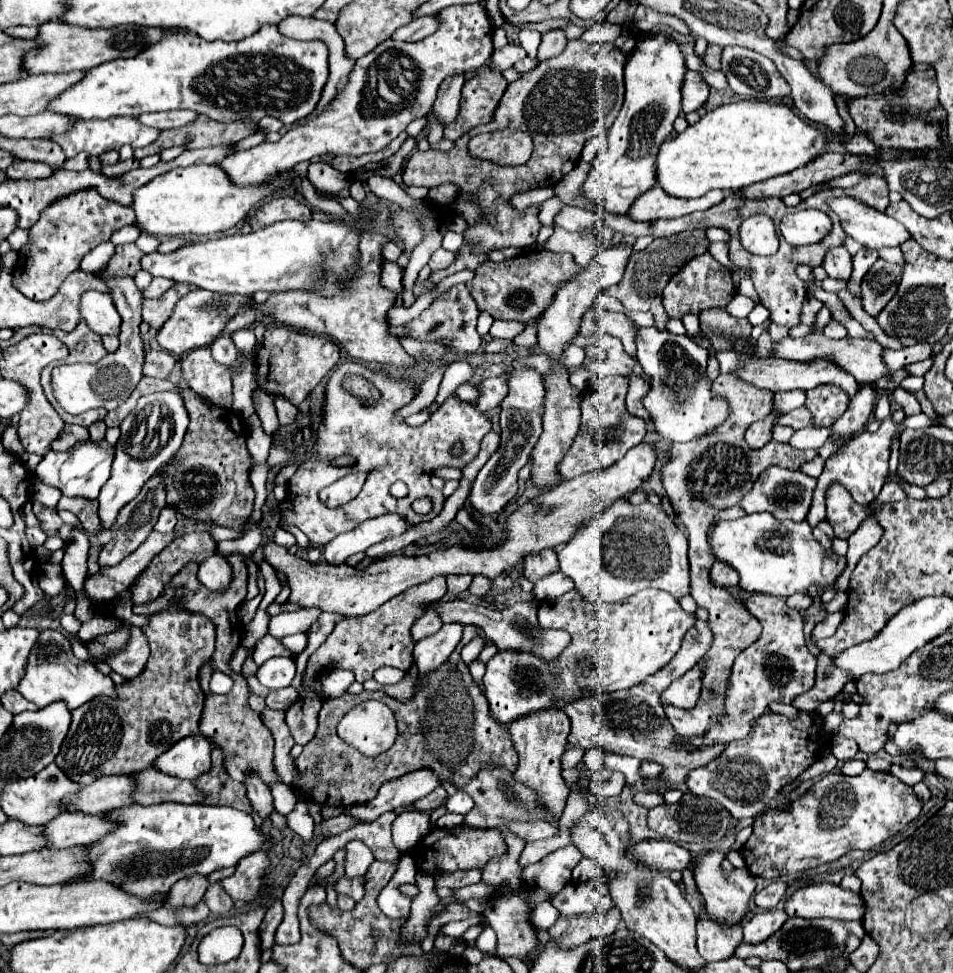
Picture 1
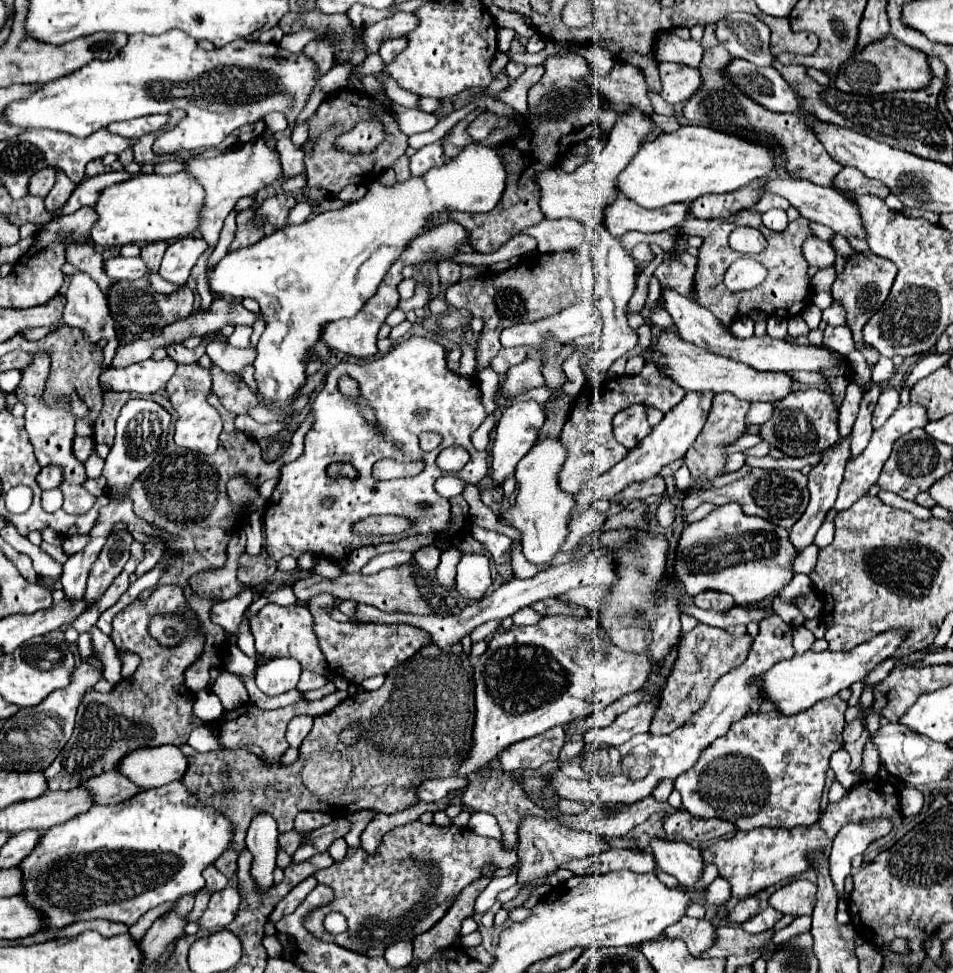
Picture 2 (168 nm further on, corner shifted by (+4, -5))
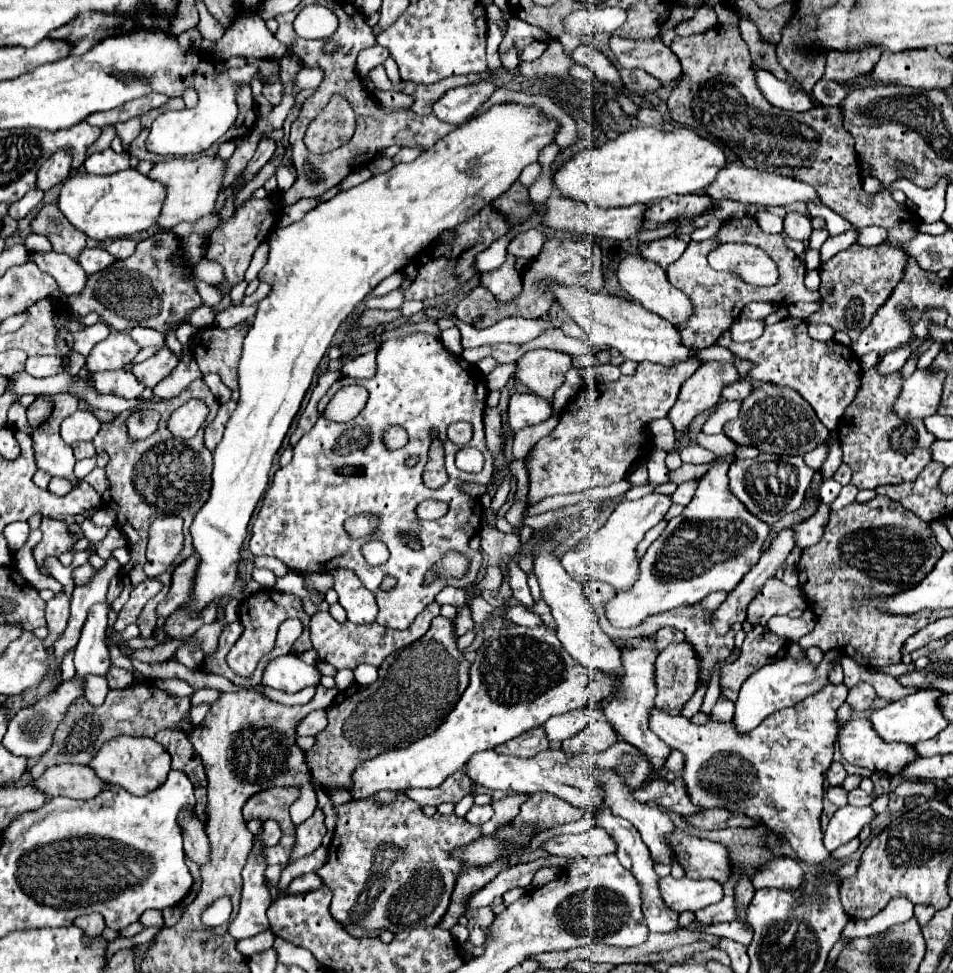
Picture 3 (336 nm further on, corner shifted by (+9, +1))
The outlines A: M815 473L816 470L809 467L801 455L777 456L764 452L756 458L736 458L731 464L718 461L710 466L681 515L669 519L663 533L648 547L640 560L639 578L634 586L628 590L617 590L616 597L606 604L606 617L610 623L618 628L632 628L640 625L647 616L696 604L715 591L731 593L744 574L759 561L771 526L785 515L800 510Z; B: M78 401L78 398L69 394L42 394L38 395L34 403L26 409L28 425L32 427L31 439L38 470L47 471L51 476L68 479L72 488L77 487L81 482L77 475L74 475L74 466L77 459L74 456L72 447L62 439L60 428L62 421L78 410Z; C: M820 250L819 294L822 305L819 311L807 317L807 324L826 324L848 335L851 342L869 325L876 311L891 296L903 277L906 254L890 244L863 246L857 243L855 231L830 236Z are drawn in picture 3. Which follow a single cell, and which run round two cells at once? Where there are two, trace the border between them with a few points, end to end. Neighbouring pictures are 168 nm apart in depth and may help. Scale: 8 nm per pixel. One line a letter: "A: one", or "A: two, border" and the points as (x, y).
A: two, border (729, 464), (726, 472), (729, 490), (753, 514), (771, 525)
B: one
C: two, border (856, 242), (853, 241), (821, 264)

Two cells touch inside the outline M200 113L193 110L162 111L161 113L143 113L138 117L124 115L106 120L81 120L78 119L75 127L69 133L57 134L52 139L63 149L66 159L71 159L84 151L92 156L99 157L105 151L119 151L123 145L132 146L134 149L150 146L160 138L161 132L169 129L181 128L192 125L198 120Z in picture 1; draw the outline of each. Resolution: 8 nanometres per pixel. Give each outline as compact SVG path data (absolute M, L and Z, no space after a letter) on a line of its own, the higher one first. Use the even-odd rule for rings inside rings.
M182 109L161 113L143 113L138 116L138 119L145 126L165 131L192 125L198 120L199 115L200 113L193 110Z
M124 115L124 117L112 117L106 120L81 120L78 119L75 127L69 133L57 134L52 139L63 149L66 159L71 159L84 151L92 156L99 157L105 151L119 151L123 145L132 146L134 149L150 146L160 138L161 130L145 126L139 122L138 117Z

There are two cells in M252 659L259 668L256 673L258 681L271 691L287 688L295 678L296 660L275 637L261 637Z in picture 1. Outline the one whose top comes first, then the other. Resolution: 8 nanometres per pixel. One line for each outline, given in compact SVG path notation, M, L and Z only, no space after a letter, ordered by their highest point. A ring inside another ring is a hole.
M266 635L257 641L255 650L252 654L252 659L257 666L262 666L266 660L269 660L269 658L279 656L286 657L292 655L277 638Z
M292 656L273 657L258 666L258 681L271 691L287 688L295 678L295 658Z

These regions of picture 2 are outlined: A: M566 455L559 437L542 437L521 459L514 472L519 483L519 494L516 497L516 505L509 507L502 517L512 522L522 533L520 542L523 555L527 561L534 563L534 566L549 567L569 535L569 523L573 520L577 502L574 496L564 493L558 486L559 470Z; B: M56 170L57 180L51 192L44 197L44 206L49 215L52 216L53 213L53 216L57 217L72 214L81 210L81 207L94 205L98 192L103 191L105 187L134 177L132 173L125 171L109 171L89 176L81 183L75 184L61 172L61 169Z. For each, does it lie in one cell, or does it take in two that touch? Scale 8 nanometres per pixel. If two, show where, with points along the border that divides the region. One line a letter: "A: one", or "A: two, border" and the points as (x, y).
A: one
B: two, border (76, 184), (68, 200), (57, 214)

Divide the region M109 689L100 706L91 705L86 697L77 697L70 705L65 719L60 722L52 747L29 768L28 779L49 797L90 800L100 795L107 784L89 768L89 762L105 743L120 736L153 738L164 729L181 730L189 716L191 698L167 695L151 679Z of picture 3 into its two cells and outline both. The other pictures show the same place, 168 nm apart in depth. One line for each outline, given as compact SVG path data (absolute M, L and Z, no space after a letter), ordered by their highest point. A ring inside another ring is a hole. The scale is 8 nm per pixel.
M134 681L123 688L109 688L105 701L100 706L91 705L86 697L77 697L70 705L64 720L54 735L52 747L37 758L29 768L28 779L36 781L49 767L62 764L89 766L89 762L102 746L120 736L155 737L164 729L181 730L189 716L191 698L173 697L154 685L154 681Z
M62 764L49 767L36 781L34 787L44 790L49 797L68 797L90 800L100 795L107 784L96 776L89 766Z

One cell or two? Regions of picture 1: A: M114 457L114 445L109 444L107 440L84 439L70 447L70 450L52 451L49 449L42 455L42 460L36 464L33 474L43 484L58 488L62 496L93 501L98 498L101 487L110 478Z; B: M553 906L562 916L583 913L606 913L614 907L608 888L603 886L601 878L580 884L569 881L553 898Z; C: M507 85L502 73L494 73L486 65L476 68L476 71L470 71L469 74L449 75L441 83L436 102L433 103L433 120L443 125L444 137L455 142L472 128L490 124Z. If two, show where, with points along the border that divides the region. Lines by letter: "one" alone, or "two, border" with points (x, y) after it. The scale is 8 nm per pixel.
A: one
B: one
C: two, border (465, 74), (458, 114), (455, 119), (444, 127)

